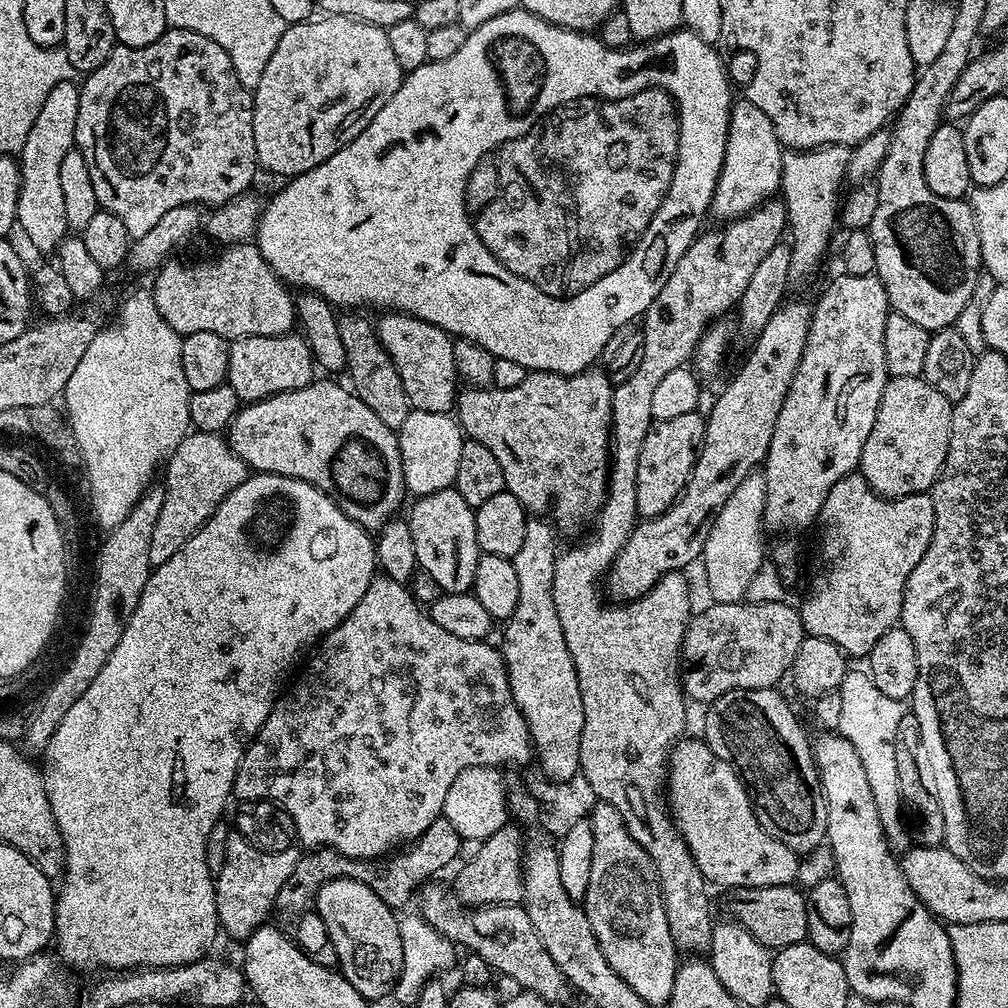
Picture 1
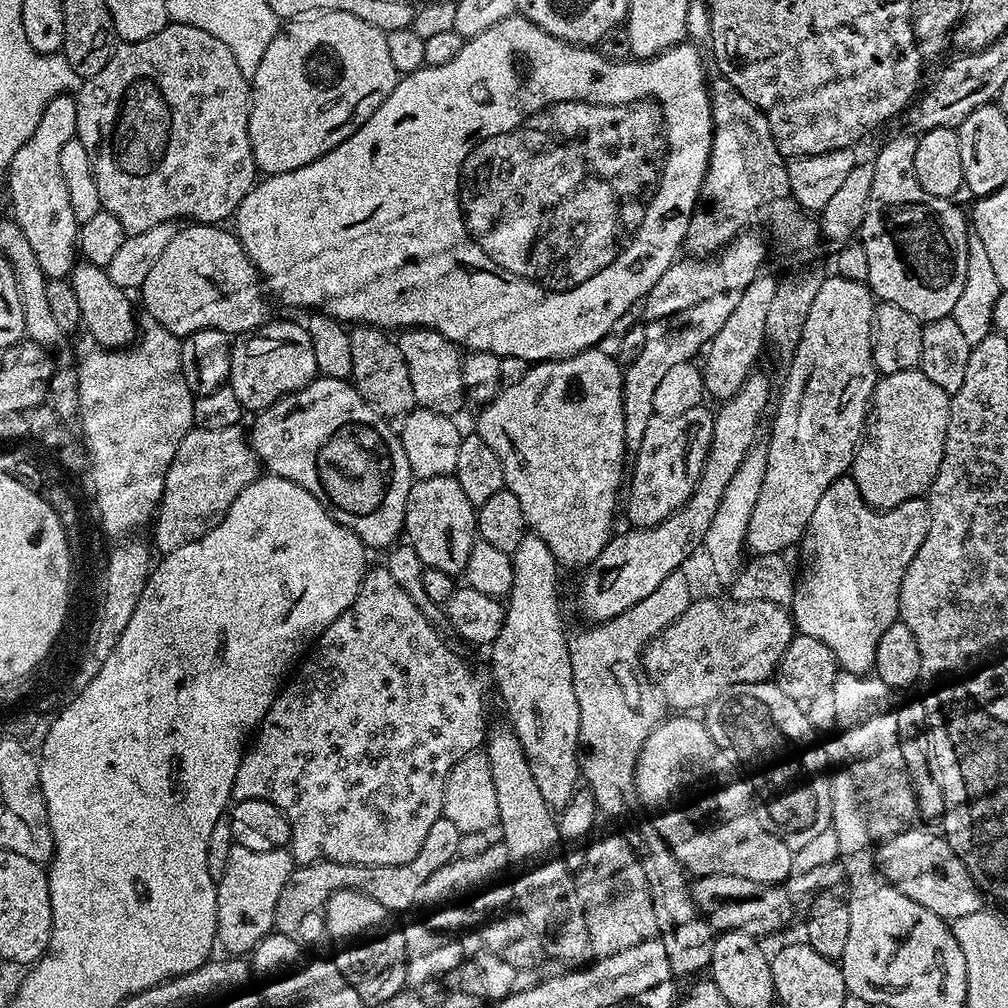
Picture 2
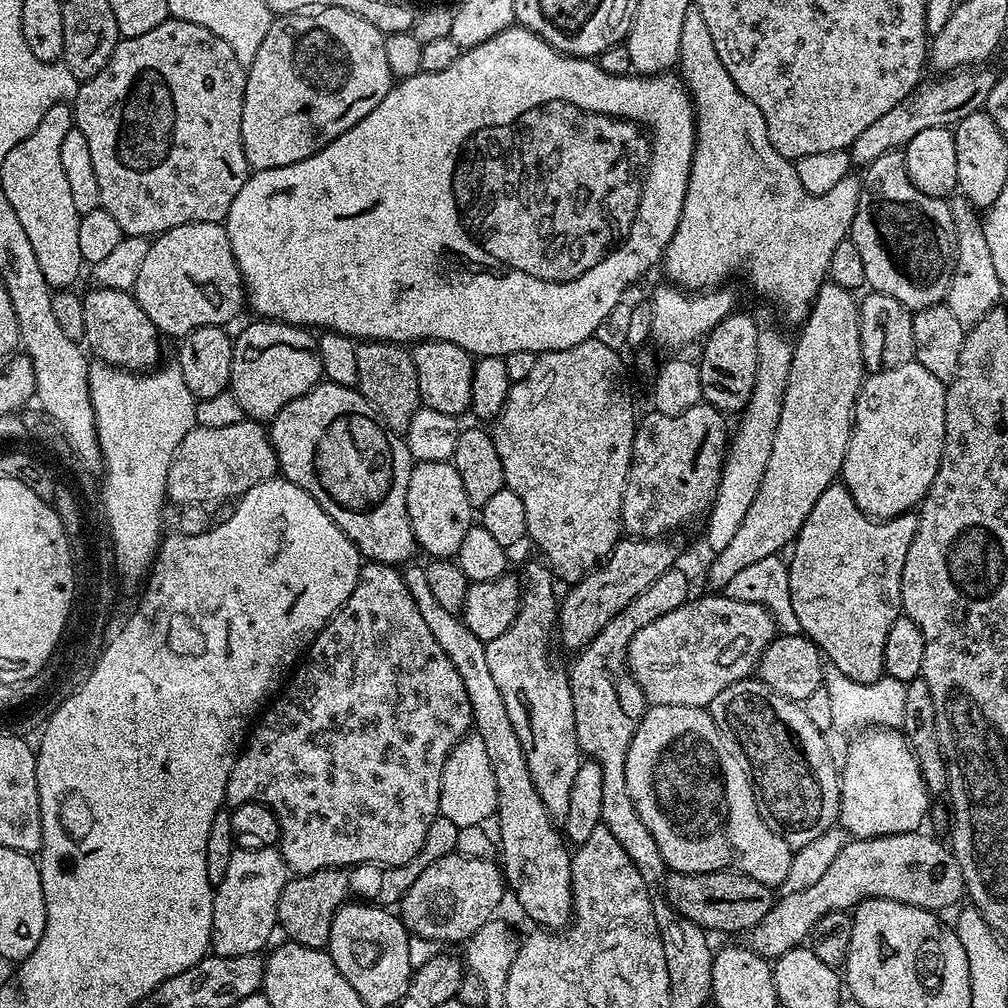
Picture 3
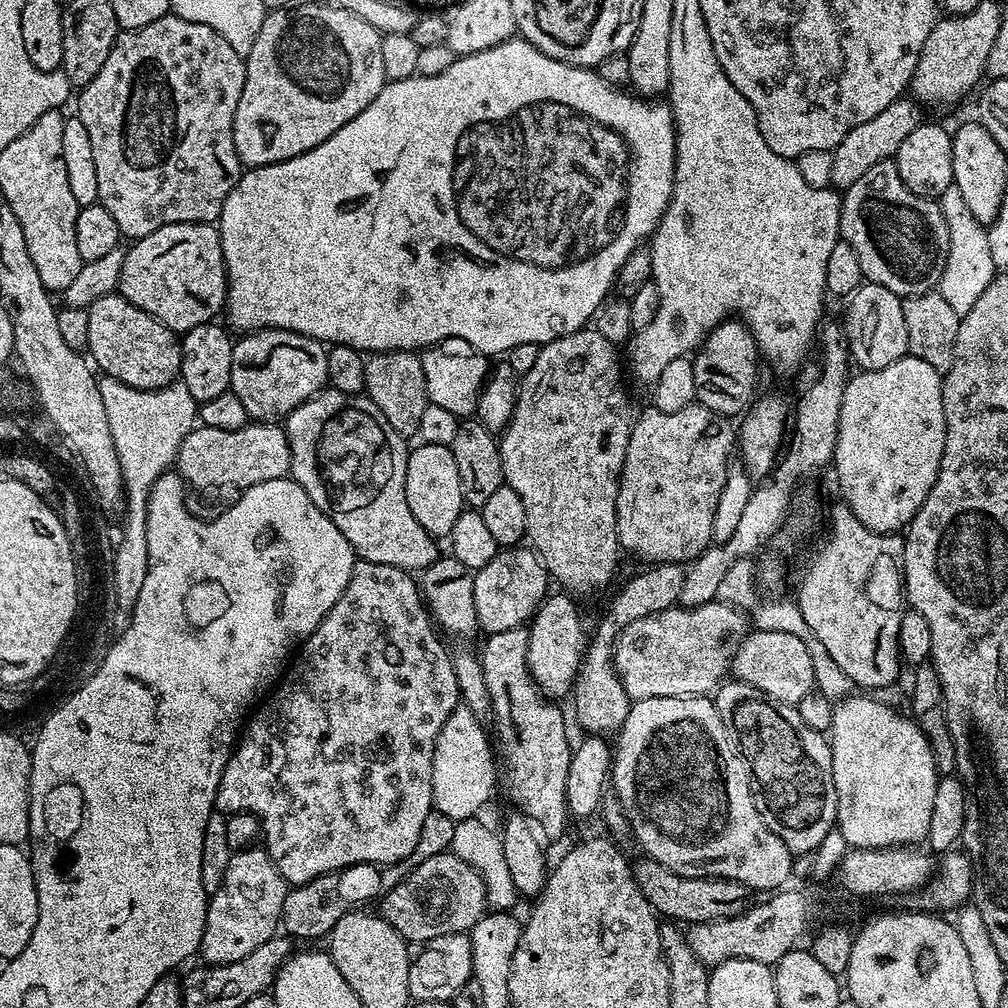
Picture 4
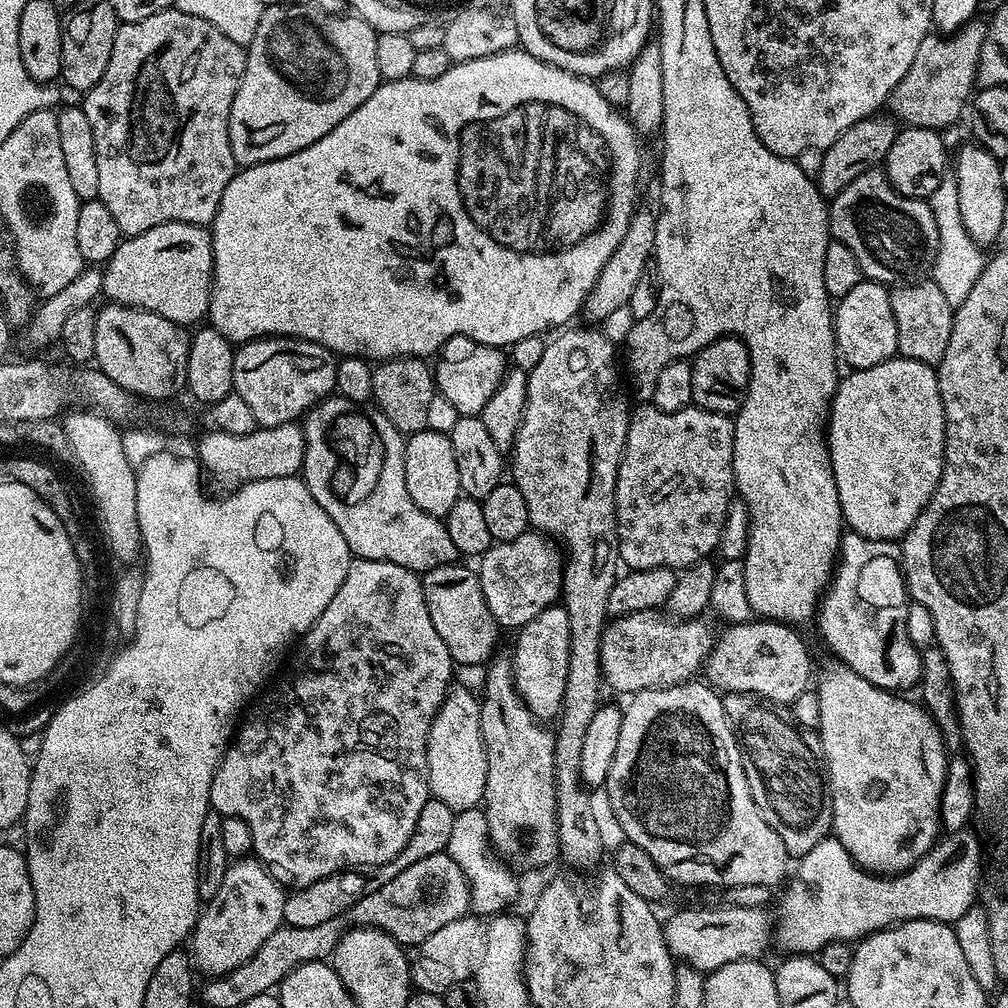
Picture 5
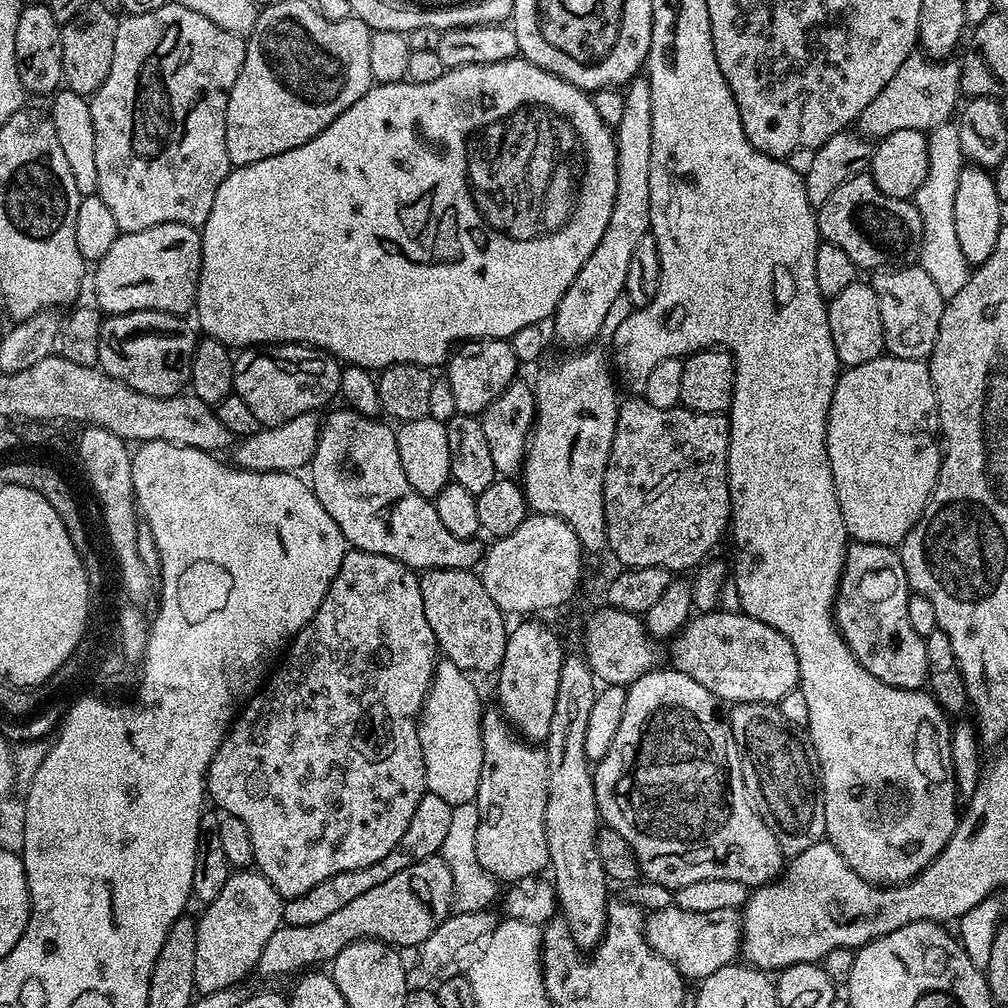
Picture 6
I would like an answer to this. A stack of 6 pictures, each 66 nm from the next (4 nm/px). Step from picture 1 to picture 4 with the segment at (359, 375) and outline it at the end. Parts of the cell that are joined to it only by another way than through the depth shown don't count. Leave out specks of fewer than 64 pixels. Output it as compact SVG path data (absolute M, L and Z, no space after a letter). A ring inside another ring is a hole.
M388 351L369 355L365 359L364 392L400 436L410 438L419 433L420 421L428 406L426 380L419 355L415 351Z

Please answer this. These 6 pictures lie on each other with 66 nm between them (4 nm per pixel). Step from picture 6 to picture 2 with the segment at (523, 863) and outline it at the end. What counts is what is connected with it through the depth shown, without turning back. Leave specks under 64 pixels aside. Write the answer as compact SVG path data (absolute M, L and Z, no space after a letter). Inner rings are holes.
M526 534L518 542L518 550L510 553L513 562L513 586L506 596L504 625L490 645L492 680L500 691L500 700L508 707L510 727L522 742L534 782L542 790L548 807L559 810L567 806L581 783L580 743L578 742L578 698L574 695L574 678L570 670L569 633L564 633L560 617L560 592L556 589L558 565L550 546L535 534Z

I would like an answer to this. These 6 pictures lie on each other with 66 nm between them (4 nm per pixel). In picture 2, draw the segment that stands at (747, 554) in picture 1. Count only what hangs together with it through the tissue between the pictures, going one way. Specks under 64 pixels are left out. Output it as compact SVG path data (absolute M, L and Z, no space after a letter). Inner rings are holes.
M757 442L746 454L742 466L738 466L738 474L730 478L730 486L722 494L722 502L718 504L718 514L714 514L714 522L710 522L710 530L706 530L702 541L703 551L713 558L714 572L721 585L729 585L742 570L746 560L746 530L750 526L750 518L754 514L754 506L758 503L758 494L762 494L762 481L766 478L767 443Z

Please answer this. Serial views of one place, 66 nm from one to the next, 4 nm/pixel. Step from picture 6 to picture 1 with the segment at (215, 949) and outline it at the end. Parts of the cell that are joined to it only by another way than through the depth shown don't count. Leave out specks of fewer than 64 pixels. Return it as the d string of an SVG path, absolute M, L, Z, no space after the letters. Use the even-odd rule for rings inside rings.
M243 834L229 835L225 865L222 868L222 872L214 876L216 881L216 913L220 919L219 927L223 931L225 928L237 942L247 940L251 932L267 921L264 920L267 916L269 919L273 915L276 899L278 898L278 890L282 890L282 886L286 886L286 878L290 878L290 874L294 874L294 866L300 860L301 853L296 851L295 847L290 847L281 852L263 852L247 836Z

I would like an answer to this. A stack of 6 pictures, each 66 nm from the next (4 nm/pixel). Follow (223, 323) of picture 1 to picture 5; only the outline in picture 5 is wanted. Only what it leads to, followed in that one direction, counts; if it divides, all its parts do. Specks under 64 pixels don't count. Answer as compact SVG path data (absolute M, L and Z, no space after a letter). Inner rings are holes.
M166 222L137 236L121 239L118 250L103 265L103 295L111 303L145 308L170 322L189 326L208 315L212 293L212 233L207 227Z

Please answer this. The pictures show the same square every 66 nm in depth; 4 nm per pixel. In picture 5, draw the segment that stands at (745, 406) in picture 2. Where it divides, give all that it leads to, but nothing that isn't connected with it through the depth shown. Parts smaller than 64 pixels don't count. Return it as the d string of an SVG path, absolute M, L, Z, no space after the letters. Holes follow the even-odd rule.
M562 606L542 609L533 620L523 624L515 636L516 649L510 652L510 659L516 692L537 720L555 721L564 706L566 674L570 674L570 626L566 610Z

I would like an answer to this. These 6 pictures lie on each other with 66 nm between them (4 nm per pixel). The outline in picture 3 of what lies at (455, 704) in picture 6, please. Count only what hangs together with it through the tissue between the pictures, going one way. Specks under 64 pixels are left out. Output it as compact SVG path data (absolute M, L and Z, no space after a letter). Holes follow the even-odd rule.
M469 734L461 738L450 750L442 770L440 783L440 811L439 815L450 818L454 826L466 828L483 825L491 821L496 815L498 802L498 786L494 782L494 770L490 766L490 758L486 755L486 745L482 738Z

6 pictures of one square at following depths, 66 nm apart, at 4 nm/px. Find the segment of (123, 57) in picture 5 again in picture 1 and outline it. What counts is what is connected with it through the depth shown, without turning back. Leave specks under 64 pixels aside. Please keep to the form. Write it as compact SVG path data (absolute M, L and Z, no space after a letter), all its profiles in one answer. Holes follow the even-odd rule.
M169 27L158 42L150 42L150 46L126 48L117 46L112 49L110 58L102 62L93 72L83 77L84 84L79 85L80 101L78 102L78 122L76 123L75 151L86 158L86 166L90 166L90 182L94 182L94 194L98 194L98 202L103 211L117 216L126 226L129 237L135 238L146 234L160 221L167 212L178 206L194 204L219 206L227 204L235 196L243 196L249 191L252 179L258 173L256 151L254 150L254 110L252 109L252 92L242 82L238 82L238 74L234 74L234 62L230 62L230 54L214 42L214 38L206 38L206 34L198 34L194 30Z

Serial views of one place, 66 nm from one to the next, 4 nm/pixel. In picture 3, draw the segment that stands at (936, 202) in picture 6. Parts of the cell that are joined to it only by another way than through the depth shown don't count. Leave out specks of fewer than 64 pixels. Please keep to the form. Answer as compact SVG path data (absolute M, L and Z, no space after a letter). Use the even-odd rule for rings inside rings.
M963 197L955 198L950 202L950 206L955 224L957 270L953 273L951 290L945 296L944 302L958 322L968 328L979 325L984 315L997 307L1002 285L998 273L994 270L990 246L986 243L986 230L981 213Z

